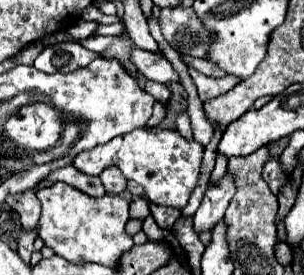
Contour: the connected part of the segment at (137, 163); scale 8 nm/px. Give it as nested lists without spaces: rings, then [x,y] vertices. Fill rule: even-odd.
[[[135,129],[133,133],[127,133],[127,135],[121,135],[121,137],[115,137],[113,141],[105,143],[105,145],[97,145],[89,151],[83,151],[75,157],[73,165],[81,171],[81,173],[87,173],[87,175],[99,175],[105,167],[111,167],[111,165],[117,165],[123,175],[127,179],[133,179],[137,181],[139,185],[143,185],[145,189],[145,195],[151,203],[155,205],[165,205],[165,207],[175,207],[175,209],[183,209],[193,193],[193,189],[197,187],[199,183],[199,177],[201,177],[201,163],[203,163],[203,145],[195,139],[185,139],[181,133],[177,133],[177,129],[159,129],[159,131],[147,131],[147,129]]]

